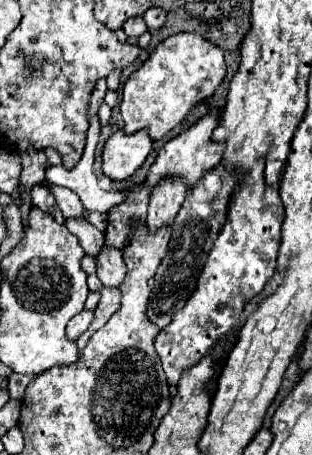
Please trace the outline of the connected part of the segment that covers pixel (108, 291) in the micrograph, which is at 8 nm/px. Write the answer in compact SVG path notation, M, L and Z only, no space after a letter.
M101 288L101 302L99 302L99 306L95 308L95 316L93 316L93 322L91 322L91 326L77 338L77 348L79 348L79 354L83 352L83 348L85 348L85 344L87 344L87 340L99 330L99 328L103 328L105 324L107 324L107 320L119 310L119 306L121 306L121 290L119 288Z

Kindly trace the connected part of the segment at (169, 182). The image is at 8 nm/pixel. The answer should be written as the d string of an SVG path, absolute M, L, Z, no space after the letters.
M177 178L163 180L149 198L149 214L147 214L147 228L149 232L157 232L159 228L173 222L177 216L177 208L181 208L181 200L185 200L187 188Z

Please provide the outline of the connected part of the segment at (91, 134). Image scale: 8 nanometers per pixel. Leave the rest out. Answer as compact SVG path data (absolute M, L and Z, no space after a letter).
M91 118L91 126L87 130L87 144L81 154L81 160L73 168L65 166L51 166L47 170L47 180L57 186L65 186L79 194L81 202L89 212L107 212L113 206L125 200L125 192L107 192L97 184L93 174L93 152L99 138L99 118Z

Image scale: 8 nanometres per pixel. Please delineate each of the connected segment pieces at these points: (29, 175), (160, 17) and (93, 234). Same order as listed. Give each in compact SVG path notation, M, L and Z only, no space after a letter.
M29 150L21 154L21 162L23 162L23 172L21 172L21 186L25 190L31 190L33 184L45 180L45 166L47 166L47 158L43 150Z
M151 8L151 10L147 10L147 12L143 14L143 20L145 20L145 24L147 24L149 30L157 30L157 28L161 28L161 26L165 24L165 16L167 16L165 10L161 10L161 8Z
M67 220L65 226L69 228L69 232L73 232L81 240L81 246L85 248L85 252L89 256L99 254L101 246L103 246L103 236L105 236L101 230L91 226L87 220Z

